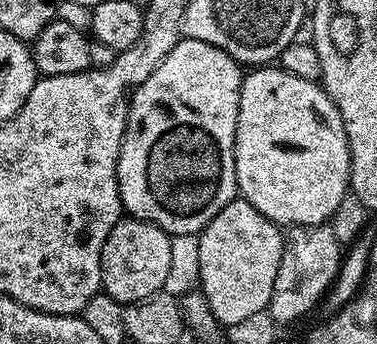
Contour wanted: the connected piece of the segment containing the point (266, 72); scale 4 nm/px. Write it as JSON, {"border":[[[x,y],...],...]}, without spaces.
{"border":[[[262,64],[256,68],[250,69],[242,77],[241,90],[239,91],[239,116],[235,124],[235,180],[240,197],[246,202],[250,202],[267,220],[277,223],[282,228],[290,226],[324,226],[332,219],[335,208],[350,193],[349,185],[349,141],[345,125],[341,119],[341,113],[329,99],[329,93],[326,92],[316,81],[311,79],[300,79],[287,70],[281,69],[277,64]]]}

